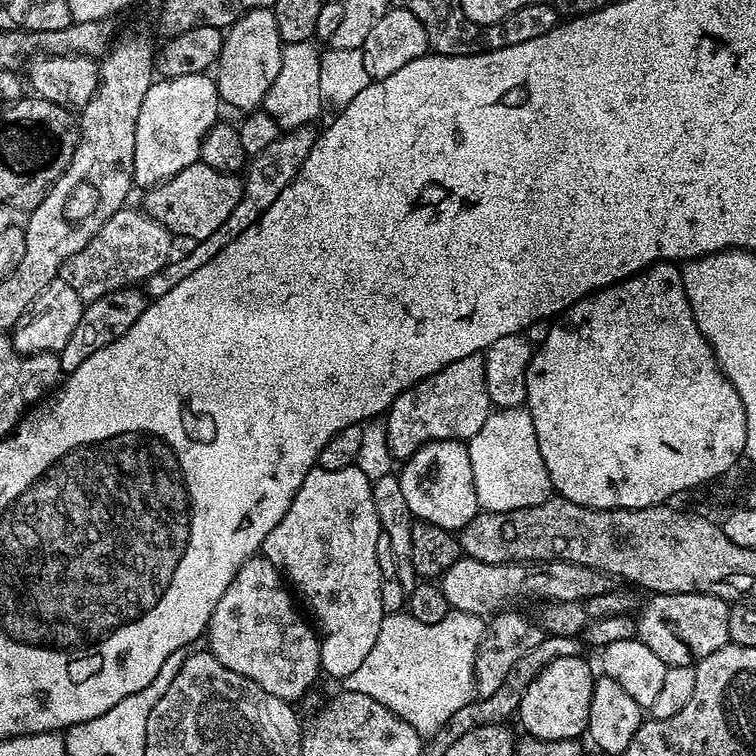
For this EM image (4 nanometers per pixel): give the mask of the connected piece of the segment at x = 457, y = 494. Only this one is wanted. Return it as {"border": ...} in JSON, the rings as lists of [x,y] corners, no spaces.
{"border":[[[431,440],[423,444],[409,460],[403,461],[398,475],[406,506],[410,506],[416,520],[425,520],[434,526],[459,530],[481,511],[478,494],[474,490],[474,474],[470,470],[467,443],[459,440]]]}

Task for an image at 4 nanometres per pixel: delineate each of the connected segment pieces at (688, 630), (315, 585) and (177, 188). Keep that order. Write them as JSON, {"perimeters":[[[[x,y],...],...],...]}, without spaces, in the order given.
{"perimeters":[[[[659,594],[638,613],[636,635],[642,643],[650,646],[658,658],[668,667],[693,666],[702,658],[714,654],[723,644],[729,643],[729,601],[714,598],[710,594]]],[[[319,466],[310,470],[310,474],[306,474],[306,478],[302,482],[302,486],[298,486],[298,490],[294,494],[294,498],[290,502],[290,506],[286,510],[286,514],[282,518],[282,522],[278,522],[278,526],[274,526],[274,530],[270,530],[270,534],[266,534],[264,539],[264,547],[262,555],[265,560],[282,570],[285,577],[292,579],[291,587],[304,595],[306,603],[312,607],[312,612],[316,615],[315,623],[320,623],[320,667],[325,673],[329,672],[332,676],[343,678],[354,674],[354,670],[358,670],[358,666],[362,666],[362,662],[366,659],[366,654],[370,654],[370,650],[374,647],[374,642],[378,642],[378,630],[382,626],[385,618],[384,607],[382,606],[382,594],[380,593],[380,567],[378,566],[378,542],[382,539],[380,531],[380,519],[374,510],[374,498],[372,497],[372,481],[366,474],[362,474],[362,470],[358,467],[347,468],[346,470],[322,470]]],[[[197,162],[147,189],[143,193],[142,211],[173,236],[185,236],[198,241],[210,238],[210,234],[214,234],[214,230],[218,230],[218,226],[230,218],[234,206],[238,206],[241,191],[241,181],[233,173],[210,170],[210,166]]]]}

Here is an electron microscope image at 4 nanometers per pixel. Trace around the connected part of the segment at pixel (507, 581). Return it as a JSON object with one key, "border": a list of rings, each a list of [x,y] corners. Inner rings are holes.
{"border":[[[462,558],[446,570],[444,576],[439,577],[440,589],[446,594],[446,602],[449,609],[474,614],[475,616],[491,617],[501,611],[511,600],[516,600],[519,596],[542,596],[543,601],[561,600],[562,602],[574,602],[582,600],[585,602],[599,601],[600,597],[610,591],[610,577],[606,572],[599,572],[596,568],[582,566],[581,564],[571,564],[565,560],[542,560],[539,562],[529,562],[526,564],[491,564],[490,562],[478,562]]]}

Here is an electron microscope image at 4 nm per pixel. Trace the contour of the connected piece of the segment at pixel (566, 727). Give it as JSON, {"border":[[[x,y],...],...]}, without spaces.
{"border":[[[580,654],[574,657],[556,657],[530,682],[518,711],[518,719],[520,718],[520,724],[527,735],[536,736],[539,740],[575,740],[587,733],[590,698],[596,682],[594,671],[592,672],[591,666],[583,658]]]}

